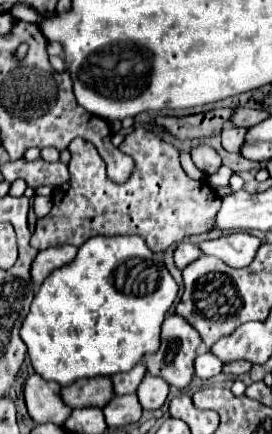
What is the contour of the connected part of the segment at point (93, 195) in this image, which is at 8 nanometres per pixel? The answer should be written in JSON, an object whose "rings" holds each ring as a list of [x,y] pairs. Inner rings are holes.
{"rings":[[[134,129],[126,139],[120,143],[120,151],[130,155],[134,159],[134,171],[126,183],[112,183],[108,179],[104,159],[98,155],[96,147],[84,139],[74,139],[70,143],[72,159],[68,163],[70,169],[70,183],[64,183],[62,187],[54,189],[54,207],[46,219],[40,219],[36,223],[36,229],[32,233],[30,245],[34,249],[48,249],[56,245],[74,245],[80,247],[86,239],[96,235],[140,235],[144,237],[146,245],[154,253],[162,253],[166,247],[182,241],[188,235],[200,235],[214,227],[214,219],[220,211],[220,195],[206,183],[206,181],[194,181],[190,179],[178,161],[178,149],[172,143],[162,141],[158,135],[150,133],[148,129]]]}

